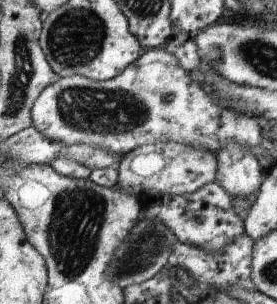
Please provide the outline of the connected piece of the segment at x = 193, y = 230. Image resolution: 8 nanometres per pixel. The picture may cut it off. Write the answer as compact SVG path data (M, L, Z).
M210 182L193 193L171 195L165 199L163 207L146 209L143 216L160 218L168 228L176 232L180 241L198 246L208 254L222 252L228 244L246 232L245 220L236 212L233 198L218 182Z

